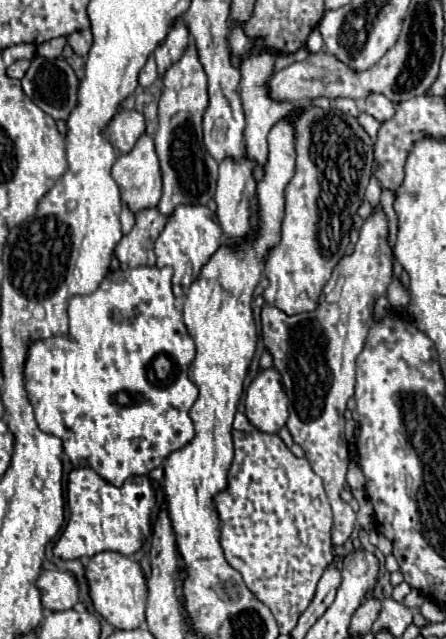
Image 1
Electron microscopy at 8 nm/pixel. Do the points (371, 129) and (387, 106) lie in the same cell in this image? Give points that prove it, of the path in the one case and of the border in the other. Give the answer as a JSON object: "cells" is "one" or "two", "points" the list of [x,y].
{"cells":"two","points":[[361,112],[371,115],[372,117],[374,117],[374,119],[376,119],[376,121],[379,121],[381,124]]}

